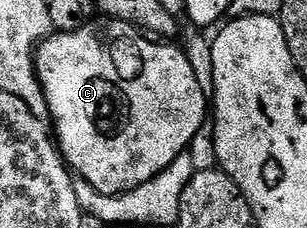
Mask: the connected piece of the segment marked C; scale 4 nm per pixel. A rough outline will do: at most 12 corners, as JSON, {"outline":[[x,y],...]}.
{"outline":[[101,16],[38,47],[55,141],[95,192],[207,126],[177,44]]}

